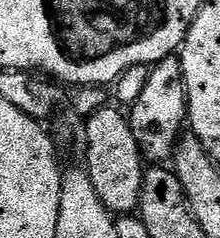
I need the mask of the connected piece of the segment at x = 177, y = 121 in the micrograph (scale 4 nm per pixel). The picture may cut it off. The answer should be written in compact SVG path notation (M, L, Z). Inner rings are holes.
M167 56L162 62L151 65L142 96L130 105L130 119L134 138L149 161L168 162L173 159L176 143L180 141L188 119L188 91L184 85L184 71L176 56Z

